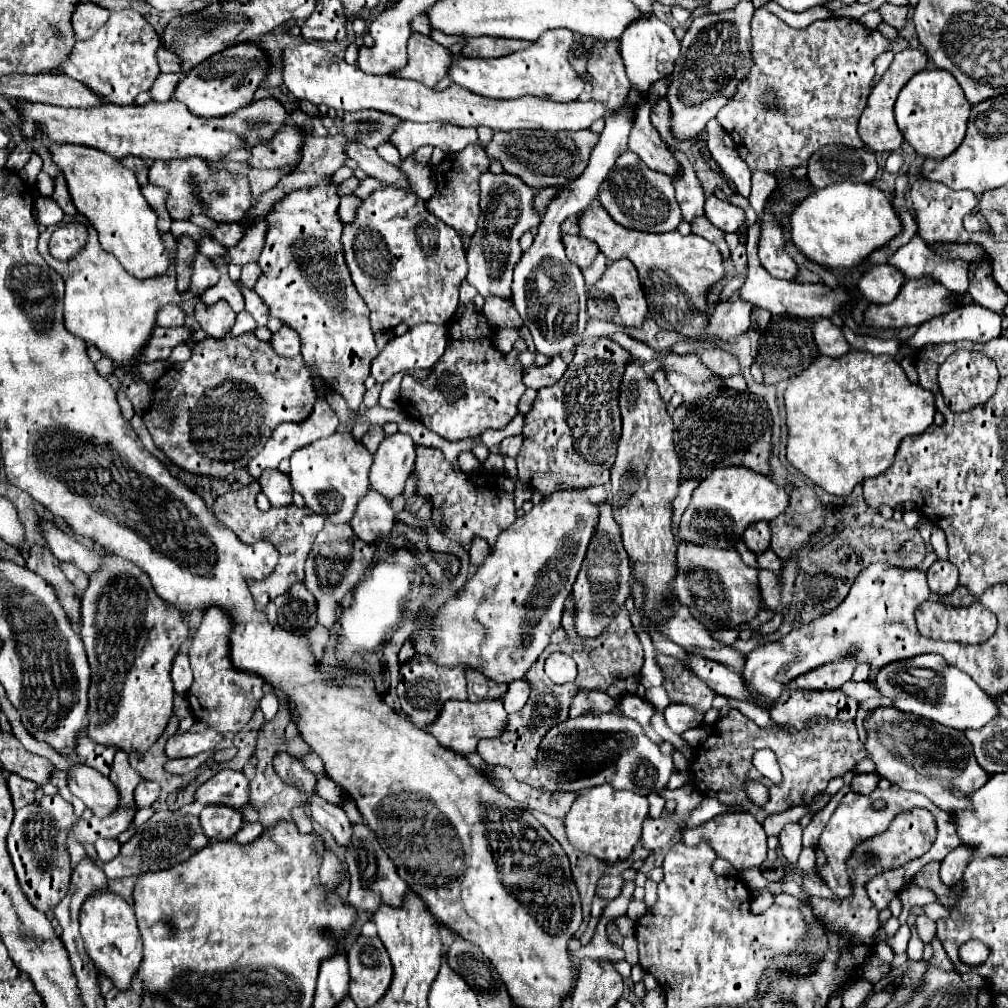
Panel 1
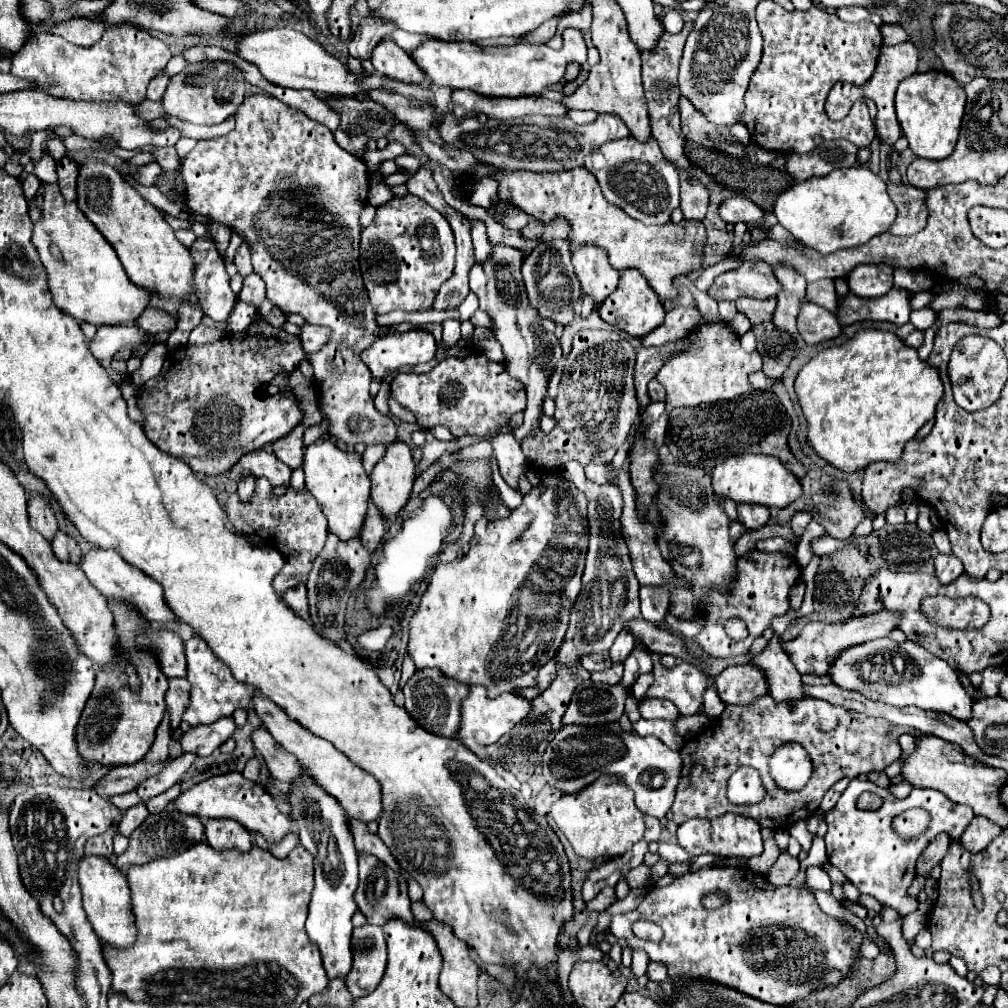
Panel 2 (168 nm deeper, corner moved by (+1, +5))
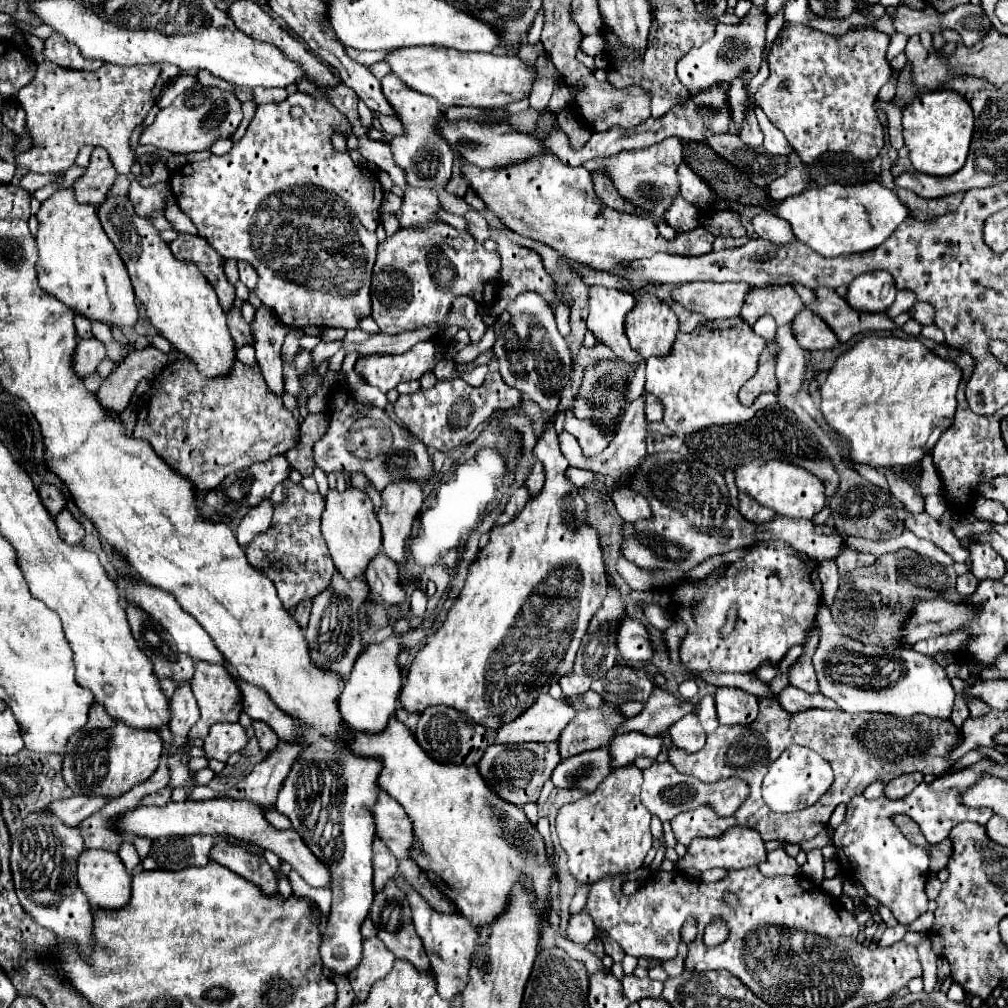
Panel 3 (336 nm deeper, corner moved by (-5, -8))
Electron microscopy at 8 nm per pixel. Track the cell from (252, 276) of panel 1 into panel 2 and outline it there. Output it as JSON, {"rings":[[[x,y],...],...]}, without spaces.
{"rings":[[[248,274],[244,276],[244,286],[242,286],[242,292],[238,294],[238,298],[242,300],[248,300],[252,304],[256,304],[256,308],[260,306],[260,302],[264,300],[266,296],[266,286],[264,286],[264,280],[260,280],[258,274]]]}

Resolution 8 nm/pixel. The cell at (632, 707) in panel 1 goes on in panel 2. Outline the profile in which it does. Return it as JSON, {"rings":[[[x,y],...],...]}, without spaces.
{"rings":[[[642,698],[638,702],[638,710],[640,710],[640,716],[644,720],[650,720],[650,718],[678,720],[680,718],[676,706],[670,700],[648,700],[648,698]]]}

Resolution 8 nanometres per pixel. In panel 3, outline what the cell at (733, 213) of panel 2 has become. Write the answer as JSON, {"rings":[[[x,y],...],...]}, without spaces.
{"rings":[[[762,211],[762,213],[758,213],[758,215],[752,219],[752,223],[754,223],[754,231],[756,231],[762,239],[774,241],[776,245],[788,245],[788,243],[796,241],[794,231],[790,229],[790,223],[788,223],[788,221],[782,221],[782,219],[776,217],[774,213]]]}

